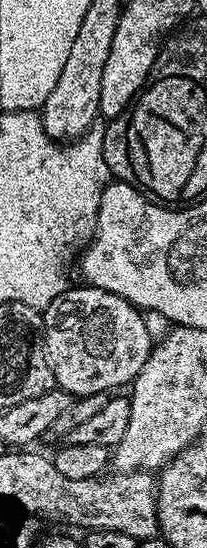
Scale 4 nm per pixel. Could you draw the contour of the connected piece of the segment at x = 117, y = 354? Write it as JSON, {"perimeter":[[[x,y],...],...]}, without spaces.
{"perimeter":[[[87,283],[81,289],[69,287],[62,295],[58,295],[43,310],[44,349],[48,353],[48,362],[59,388],[71,393],[73,398],[116,391],[119,385],[127,386],[139,375],[146,359],[152,353],[153,339],[144,322],[144,313],[131,305],[126,299],[114,295],[110,291],[95,289]]]}

